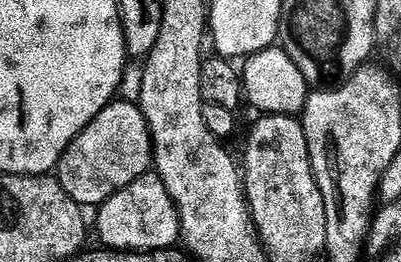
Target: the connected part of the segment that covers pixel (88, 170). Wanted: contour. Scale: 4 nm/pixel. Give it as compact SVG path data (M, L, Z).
M115 99L68 146L60 158L56 169L56 178L60 186L78 204L83 206L101 206L120 190L124 190L136 178L151 171L154 158L154 140L150 136L150 127L137 103Z

